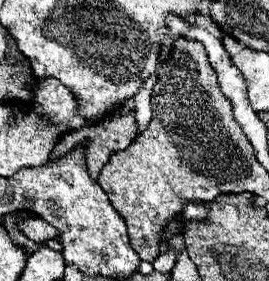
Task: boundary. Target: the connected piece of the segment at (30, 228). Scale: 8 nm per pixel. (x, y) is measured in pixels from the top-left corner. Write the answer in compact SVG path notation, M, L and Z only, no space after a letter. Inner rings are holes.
M21 217L21 219L17 219L17 225L35 243L55 239L55 235L57 235L57 231L49 223L45 223L43 219L37 219L37 217Z

